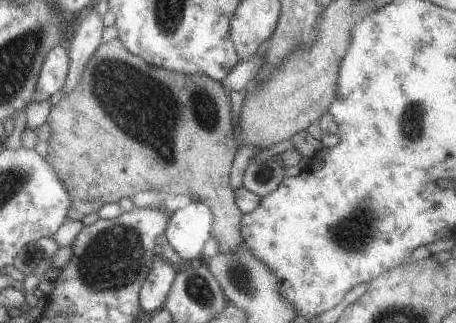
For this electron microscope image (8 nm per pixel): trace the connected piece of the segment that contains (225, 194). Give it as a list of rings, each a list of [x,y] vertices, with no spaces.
[[[113,39],[111,42],[102,43],[90,57],[86,63],[86,68],[80,77],[76,88],[70,93],[65,94],[62,98],[54,100],[53,107],[47,118],[48,126],[51,128],[51,135],[47,142],[49,144],[46,160],[52,164],[52,168],[63,182],[69,197],[71,198],[67,217],[70,220],[82,220],[92,212],[98,212],[100,207],[108,203],[117,203],[120,199],[126,197],[132,198],[136,193],[145,190],[162,191],[166,196],[173,194],[188,194],[191,198],[202,201],[213,214],[213,223],[211,236],[218,240],[218,250],[220,253],[229,253],[234,251],[243,244],[243,236],[241,235],[241,218],[243,212],[238,208],[235,201],[235,190],[229,183],[233,158],[239,146],[235,143],[232,136],[231,127],[231,103],[227,92],[223,89],[221,81],[208,79],[207,76],[195,74],[188,76],[176,71],[171,71],[159,66],[152,66],[144,62],[140,56],[128,52],[122,46],[120,39]]]

